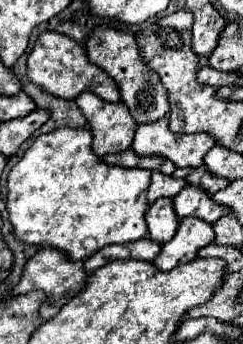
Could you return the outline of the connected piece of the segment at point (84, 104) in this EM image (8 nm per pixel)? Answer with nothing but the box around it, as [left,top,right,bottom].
[77,95,137,157]

